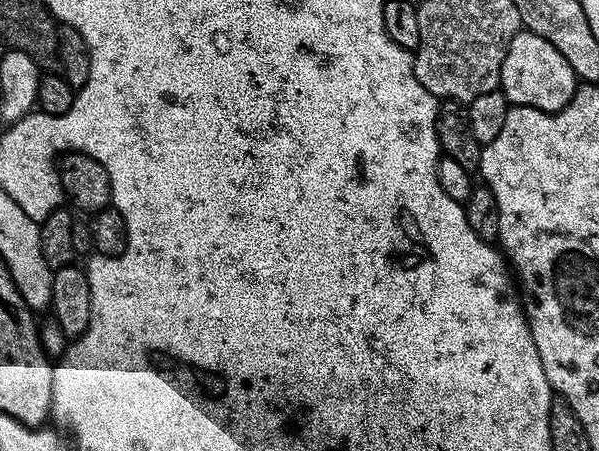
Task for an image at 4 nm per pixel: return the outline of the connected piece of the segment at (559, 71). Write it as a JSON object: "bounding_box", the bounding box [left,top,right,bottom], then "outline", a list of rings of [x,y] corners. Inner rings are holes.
{"bounding_box":[499,29,579,111],"outline":[[[524,29],[518,31],[507,49],[507,57],[503,57],[499,88],[512,106],[558,111],[569,104],[578,86],[579,80],[571,65],[567,65],[567,57],[551,41],[543,41],[543,37]]]}

